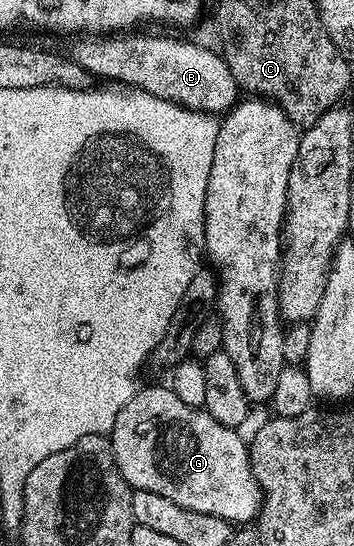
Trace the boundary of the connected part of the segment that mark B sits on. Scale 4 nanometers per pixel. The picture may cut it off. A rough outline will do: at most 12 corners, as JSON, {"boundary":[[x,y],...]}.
{"boundary":[[83,33],[90,76],[191,111],[241,95],[218,50],[171,35]]}

